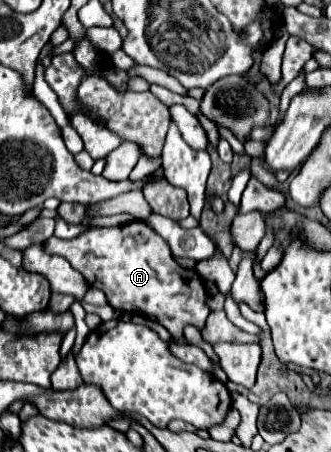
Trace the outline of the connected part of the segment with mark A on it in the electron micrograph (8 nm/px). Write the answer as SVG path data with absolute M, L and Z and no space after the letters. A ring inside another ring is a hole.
M130 222L116 228L88 230L74 240L60 240L52 236L46 242L46 250L64 256L74 270L78 270L86 282L102 290L112 308L136 314L154 314L162 326L170 330L180 344L186 344L182 334L186 324L202 328L210 308L206 306L206 290L196 272L180 268L170 252L170 246L156 234L146 222ZM162 314L174 314L174 320L166 320Z

